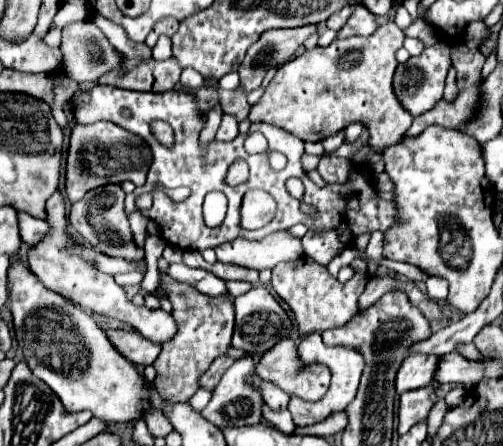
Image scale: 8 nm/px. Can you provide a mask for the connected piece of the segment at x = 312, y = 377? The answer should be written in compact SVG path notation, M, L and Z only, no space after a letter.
M290 338L274 344L258 360L256 374L280 386L290 396L300 396L304 400L320 400L330 382L330 372L322 364L312 364L312 368L304 368L304 372L300 372L300 360L296 360L296 344Z

